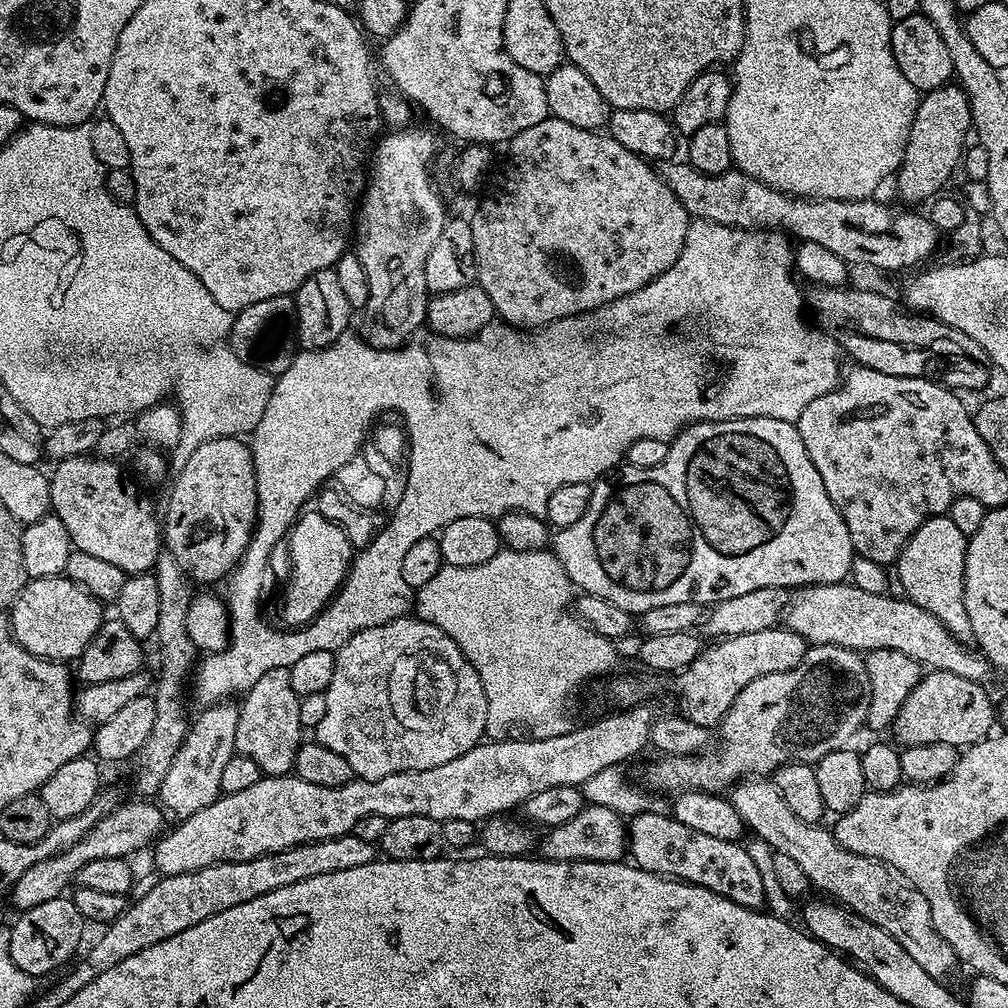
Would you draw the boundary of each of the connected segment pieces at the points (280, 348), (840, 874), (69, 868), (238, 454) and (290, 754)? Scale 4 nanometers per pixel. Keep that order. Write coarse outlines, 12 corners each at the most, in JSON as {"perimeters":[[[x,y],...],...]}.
{"perimeters":[[[295,299],[235,313],[239,360],[281,376],[298,351]],[[775,779],[730,801],[813,889],[886,930],[936,980],[958,965],[899,870],[802,822]],[[151,799],[117,803],[70,850],[10,889],[25,912],[73,887],[86,862],[132,858],[165,831]],[[252,449],[187,456],[163,543],[186,577],[223,581],[256,526]],[[286,668],[239,701],[236,751],[264,776],[292,772],[300,697]]]}

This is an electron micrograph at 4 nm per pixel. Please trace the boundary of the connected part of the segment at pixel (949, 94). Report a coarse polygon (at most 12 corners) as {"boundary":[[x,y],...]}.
{"boundary":[[955,83],[921,95],[904,161],[905,205],[941,195],[972,132]]}

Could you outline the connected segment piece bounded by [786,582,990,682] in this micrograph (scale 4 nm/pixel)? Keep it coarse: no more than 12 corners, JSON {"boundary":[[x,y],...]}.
{"boundary":[[810,584],[786,626],[809,645],[898,650],[987,681],[984,653],[907,598]]}

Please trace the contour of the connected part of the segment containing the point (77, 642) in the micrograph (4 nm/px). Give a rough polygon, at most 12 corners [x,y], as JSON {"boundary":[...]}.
{"boundary":[[61,574],[29,579],[12,637],[43,660],[75,662],[106,619]]}

